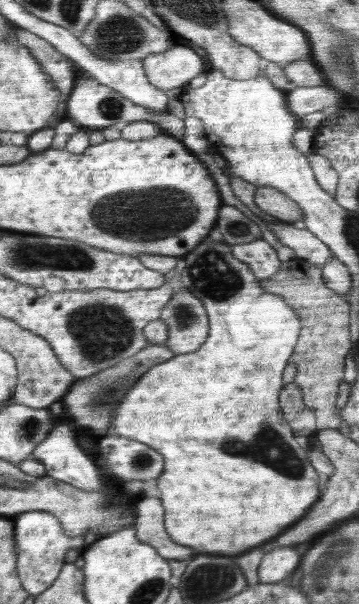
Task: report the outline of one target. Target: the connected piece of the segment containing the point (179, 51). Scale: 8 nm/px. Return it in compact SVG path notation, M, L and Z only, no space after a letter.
M177 39L163 53L149 54L142 64L149 83L164 92L184 89L193 77L205 71L203 59L189 44Z

